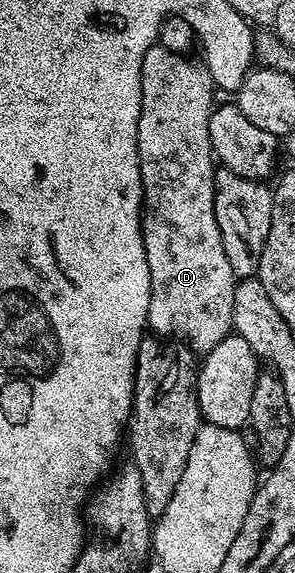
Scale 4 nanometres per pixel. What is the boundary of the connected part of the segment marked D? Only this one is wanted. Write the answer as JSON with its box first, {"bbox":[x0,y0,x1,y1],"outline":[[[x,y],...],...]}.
{"bbox":[137,45,238,353],"outline":[[[154,45],[147,49],[141,66],[141,112],[137,126],[137,148],[139,149],[139,169],[141,170],[141,232],[143,233],[143,249],[147,253],[147,269],[151,273],[151,289],[149,290],[149,322],[148,330],[157,337],[176,337],[184,341],[194,353],[204,353],[215,349],[219,341],[226,339],[233,331],[233,310],[235,309],[235,289],[238,278],[231,269],[231,261],[227,261],[227,253],[223,249],[223,237],[219,233],[219,221],[215,221],[215,189],[213,173],[215,156],[209,143],[209,118],[215,106],[213,100],[215,84],[210,68],[200,67],[192,63],[184,54],[177,54],[167,48]]]}

